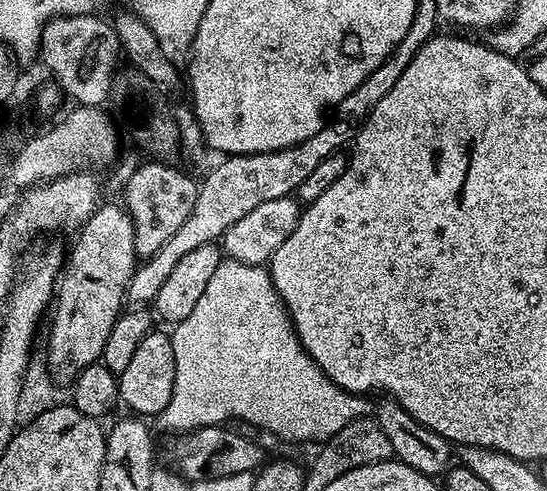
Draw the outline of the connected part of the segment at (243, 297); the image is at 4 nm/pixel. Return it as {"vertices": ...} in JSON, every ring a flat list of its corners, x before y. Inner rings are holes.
{"vertices":[[221,261,220,266,214,268,214,276,210,276,190,316,175,323,171,335,176,361,174,396,170,396,170,404,166,404,158,416,171,432,195,430,202,420,236,418,260,427,261,431,268,433,269,430,280,438,319,443,346,428,346,424,354,419,366,418,373,413,373,403,368,403,367,397,338,388,338,384,325,376,322,368,318,368,318,364,314,364,314,360,300,347,288,310,277,296,272,278,264,266]]}

